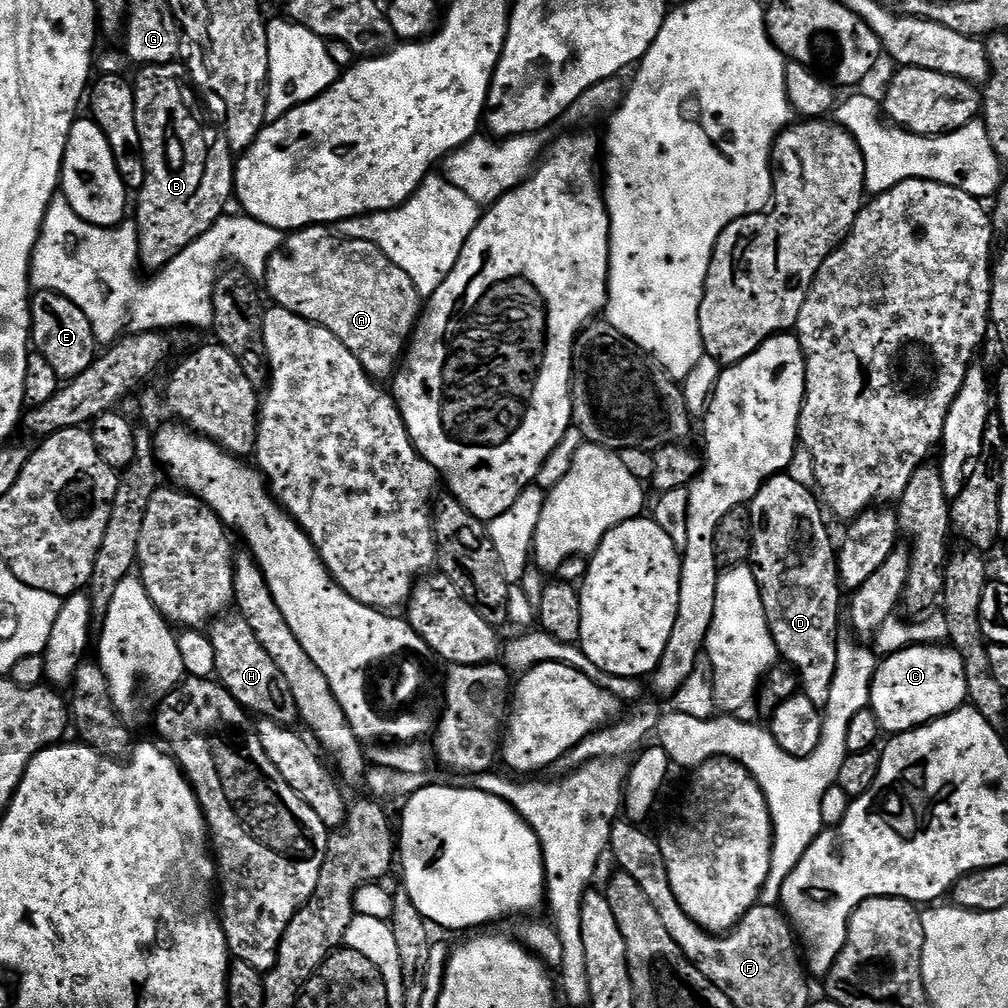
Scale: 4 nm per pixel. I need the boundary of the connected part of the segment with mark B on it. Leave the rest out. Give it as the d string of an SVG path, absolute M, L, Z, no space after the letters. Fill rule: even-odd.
M183 63L149 64L137 72L140 73L134 76L134 114L144 151L146 178L138 190L140 197L134 200L134 223L140 243L139 267L159 270L225 215L227 208L224 207L234 196L234 153L223 131L200 117L190 73Z

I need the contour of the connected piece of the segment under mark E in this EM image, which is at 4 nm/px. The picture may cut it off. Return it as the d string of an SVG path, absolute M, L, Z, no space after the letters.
M37 291L30 300L32 306L32 334L30 344L33 349L50 366L54 366L54 374L60 376L61 381L73 380L82 374L98 355L98 345L94 338L94 330L90 326L90 318L70 298L57 292Z

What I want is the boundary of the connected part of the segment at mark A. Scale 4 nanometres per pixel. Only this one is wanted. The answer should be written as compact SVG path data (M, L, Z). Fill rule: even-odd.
M324 226L302 228L299 232L285 235L280 249L270 258L262 284L266 292L268 287L275 307L288 308L294 314L330 330L330 334L334 334L334 338L338 338L338 342L358 358L366 374L377 382L387 381L395 373L422 311L422 298L406 270L394 266L378 246L351 240Z

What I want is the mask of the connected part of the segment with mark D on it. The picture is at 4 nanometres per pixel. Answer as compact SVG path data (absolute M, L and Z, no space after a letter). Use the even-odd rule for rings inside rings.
M786 474L771 476L758 490L750 505L752 514L752 554L750 567L762 594L766 622L776 643L779 659L796 674L799 691L817 706L830 698L830 682L834 670L841 663L836 653L836 631L842 624L840 575L836 569L837 549L828 541L828 528L824 525L825 509L811 488L794 482Z

